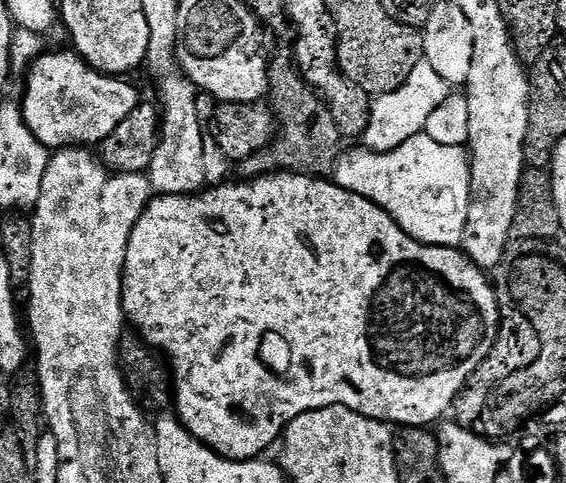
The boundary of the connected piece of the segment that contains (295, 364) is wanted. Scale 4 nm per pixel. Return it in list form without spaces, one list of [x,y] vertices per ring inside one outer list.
[[[277,172],[275,174],[263,174],[260,178],[247,180],[229,180],[223,186],[205,189],[198,194],[161,194],[153,197],[148,207],[142,212],[138,224],[132,230],[130,244],[127,248],[126,264],[124,265],[124,317],[132,322],[137,331],[142,335],[154,351],[159,352],[166,359],[170,367],[171,377],[174,379],[174,410],[184,427],[198,439],[209,446],[224,458],[233,458],[235,462],[256,460],[266,448],[282,438],[286,427],[295,418],[302,416],[302,412],[310,412],[327,406],[345,406],[354,412],[358,412],[367,418],[373,418],[379,422],[401,426],[431,427],[431,422],[439,423],[444,413],[453,409],[454,403],[460,397],[468,384],[472,373],[481,366],[490,356],[490,352],[496,343],[496,337],[500,335],[500,299],[496,297],[496,288],[493,279],[485,271],[478,268],[468,259],[463,249],[454,246],[423,246],[418,240],[414,240],[408,233],[400,229],[400,226],[378,204],[371,202],[369,198],[358,196],[346,188],[337,186],[335,181],[324,176],[310,174],[297,174],[295,172]]]

